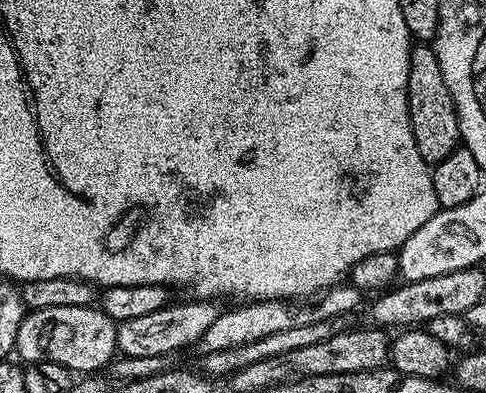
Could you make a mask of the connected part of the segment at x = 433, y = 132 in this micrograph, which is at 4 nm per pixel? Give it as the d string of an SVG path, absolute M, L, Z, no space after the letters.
M427 42L416 43L411 49L407 109L409 126L413 126L413 142L417 142L417 154L421 154L428 166L440 164L455 148L460 147L455 103L449 94L449 86L445 86L445 78L441 78L441 66L437 62L435 49Z

